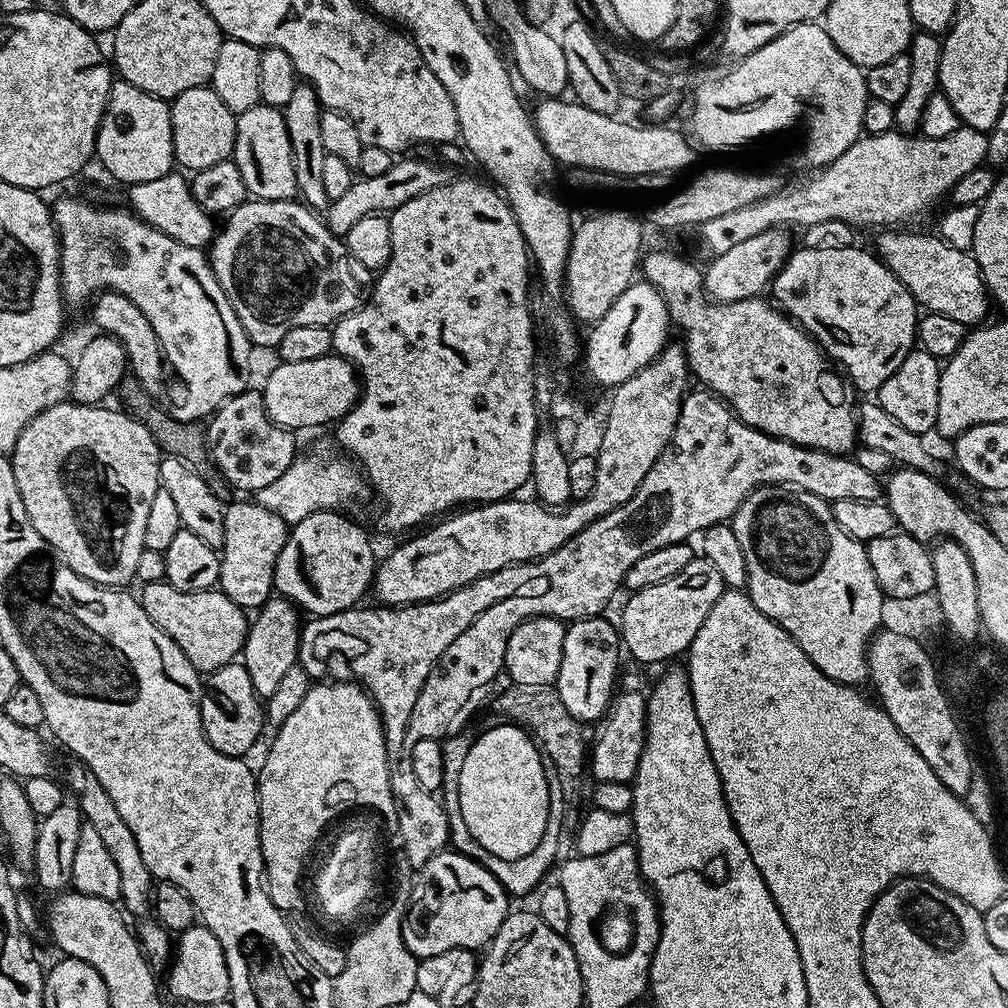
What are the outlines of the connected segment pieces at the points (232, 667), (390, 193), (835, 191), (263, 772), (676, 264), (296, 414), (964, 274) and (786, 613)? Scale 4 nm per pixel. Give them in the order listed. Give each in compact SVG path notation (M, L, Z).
M243 663L227 664L207 677L200 697L200 717L206 738L210 746L214 746L214 750L227 756L247 757L247 752L255 746L256 739L263 734L264 728L266 729L266 708L261 697L257 696L254 682L250 682L250 674L244 669Z
M397 159L390 170L386 170L386 174L353 179L350 190L346 190L342 198L329 203L326 209L327 226L334 235L342 238L350 230L350 226L355 226L362 218L391 214L398 206L410 202L410 198L418 198L418 194L426 194L426 190L434 190L447 184L449 179L450 173L440 164L431 164L428 160Z
M963 126L946 138L929 140L919 134L905 134L899 130L889 130L877 136L861 135L860 139L848 147L846 154L809 175L812 177L805 184L800 184L797 188L785 187L773 196L754 202L754 206L742 206L742 210L734 210L723 218L710 218L710 222L699 225L698 232L704 235L705 257L726 254L726 250L771 228L797 230L796 228L812 228L815 224L828 224L831 220L837 220L840 224L853 224L856 228L876 228L875 230L899 225L896 224L899 220L908 220L911 216L926 211L939 196L947 197L956 183L970 174L970 170L985 163L987 154L987 135Z
M340 680L337 684L320 684L324 682L316 682L311 685L308 689L308 693L306 694L306 698L302 698L302 703L299 704L298 710L294 710L294 714L290 714L290 718L286 718L286 722L282 722L282 726L278 729L275 729L274 735L276 737L272 740L272 745L268 748L268 757L264 760L264 765L261 768L258 768L258 783L256 786L256 797L260 800L260 853L262 854L262 858L264 859L264 878L266 881L266 887L268 890L268 896L274 902L274 906L277 908L279 912L283 912L285 914L291 914L291 912L296 912L299 910L300 907L305 903L306 896L305 894L299 894L296 896L296 875L297 874L305 874L304 871L300 868L300 856L304 856L305 850L308 848L308 840L312 840L312 836L316 836L316 828L321 828L324 824L324 820L328 820L332 816L332 812L336 812L340 808L344 808L344 804L352 804L354 802L362 802L367 805L373 806L375 811L385 816L389 822L395 821L396 819L396 810L397 810L397 802L394 797L392 797L392 783L390 782L390 778L388 777L389 770L388 770L388 751L386 750L386 742L384 741L384 726L382 723L382 717L376 707L375 704L372 702L371 696L368 695L367 691L359 683L351 682L352 684L347 684L346 681Z
M645 251L642 272L648 275L645 276L647 283L654 285L662 294L671 323L684 331L682 343L688 355L691 375L695 379L697 376L704 383L701 385L712 395L720 397L739 420L771 436L823 452L848 454L852 447L857 447L858 404L852 401L854 392L849 381L791 316L760 296L729 304L710 302L704 291L701 269L696 269L690 261L682 260L670 252Z
M329 354L314 358L314 362L280 362L277 365L262 385L262 391L268 417L286 429L320 428L323 424L339 422L360 398L362 384L357 369L343 356Z
M900 230L881 231L877 235L881 236L876 240L877 249L875 248L875 251L878 253L879 259L884 261L884 265L900 279L902 286L906 286L906 290L910 290L910 294L916 300L917 305L928 312L937 312L946 318L954 318L954 322L965 326L983 325L989 319L988 304L990 308L990 297L988 288L984 285L982 270L971 251L955 249L954 246L948 244L947 241L936 234L927 236L924 232L896 231Z
M765 484L741 502L730 523L738 546L742 546L742 558L746 558L746 591L752 605L789 632L806 658L810 658L826 678L839 684L867 685L870 680L868 645L881 627L886 597L874 578L867 547L850 538L846 530L834 522L831 503L801 488Z

